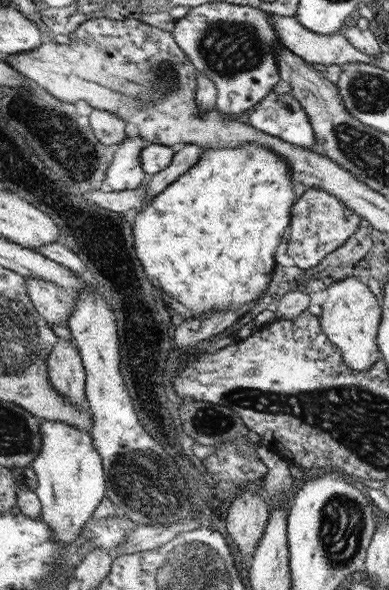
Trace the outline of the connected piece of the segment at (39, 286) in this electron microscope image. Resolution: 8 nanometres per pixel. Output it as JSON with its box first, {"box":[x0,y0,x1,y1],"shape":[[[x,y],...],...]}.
{"box":[27,278,76,324],"shape":[[[27,278],[28,294],[48,324],[58,324],[75,311],[76,295],[48,280]]]}

